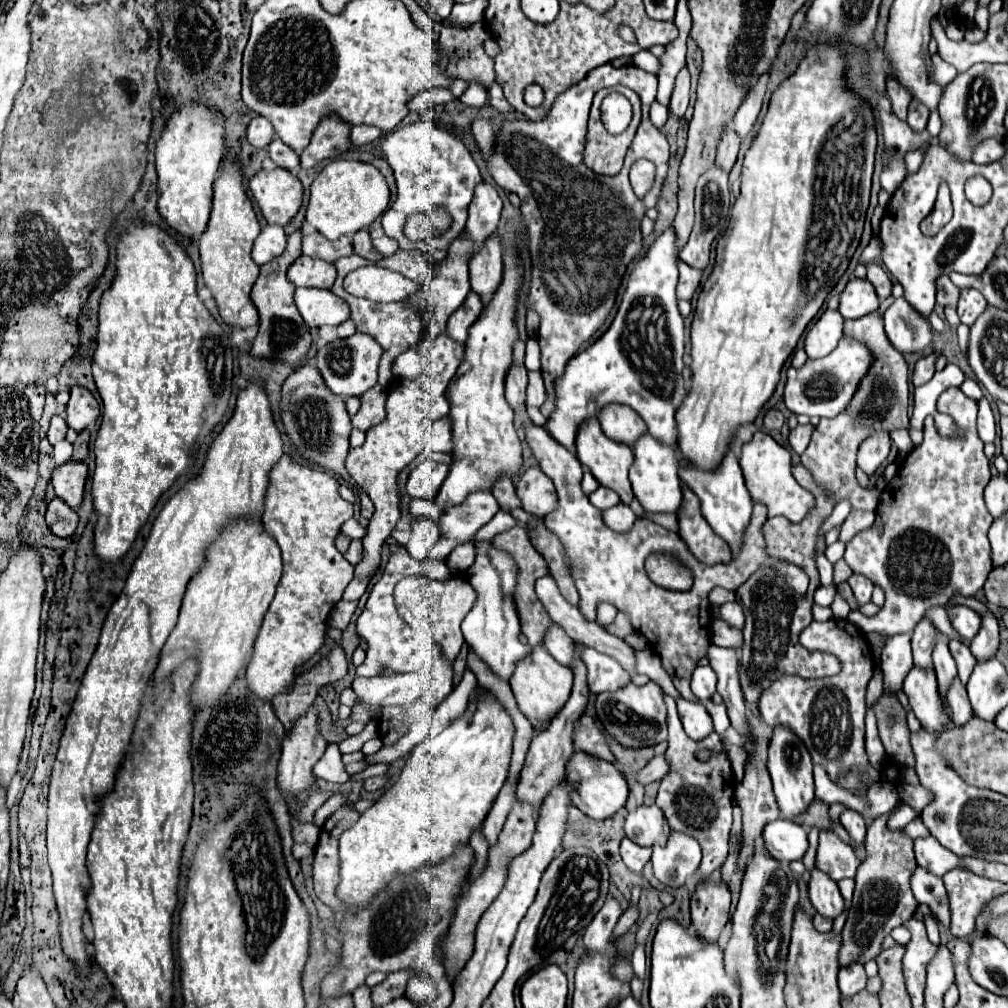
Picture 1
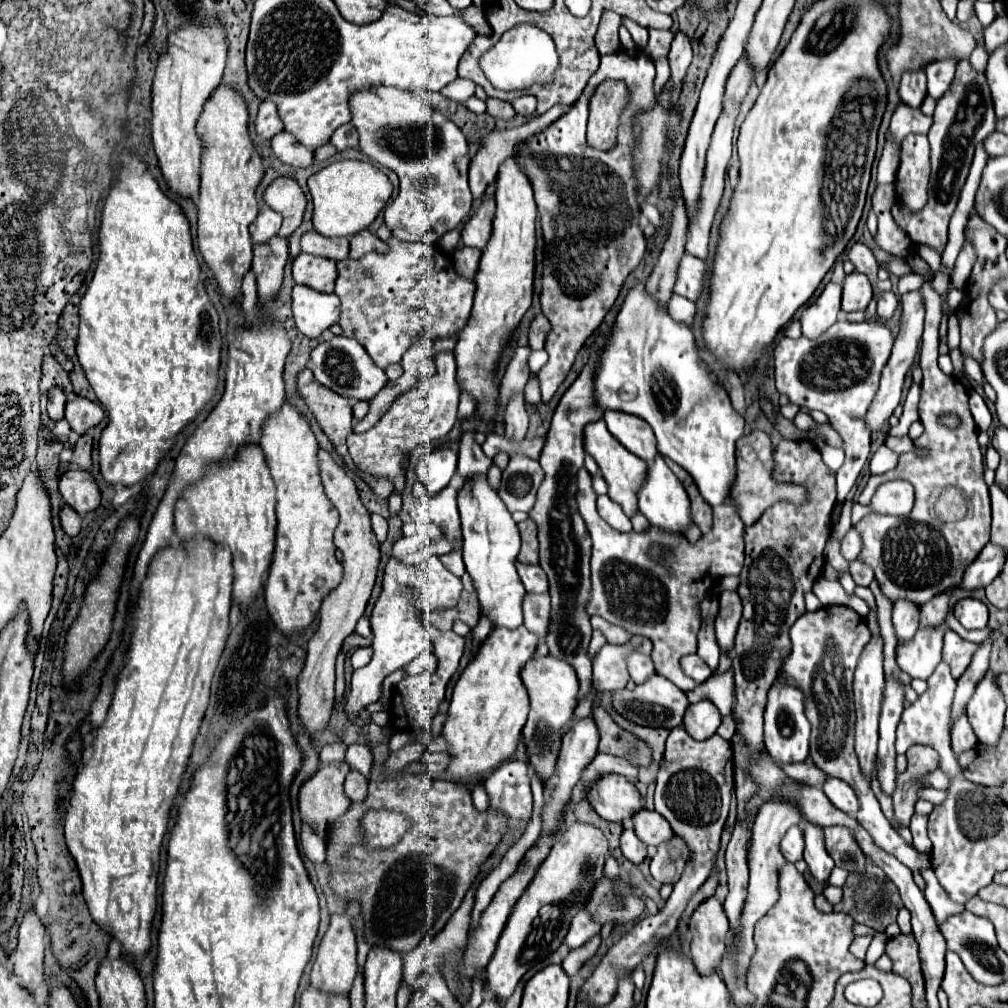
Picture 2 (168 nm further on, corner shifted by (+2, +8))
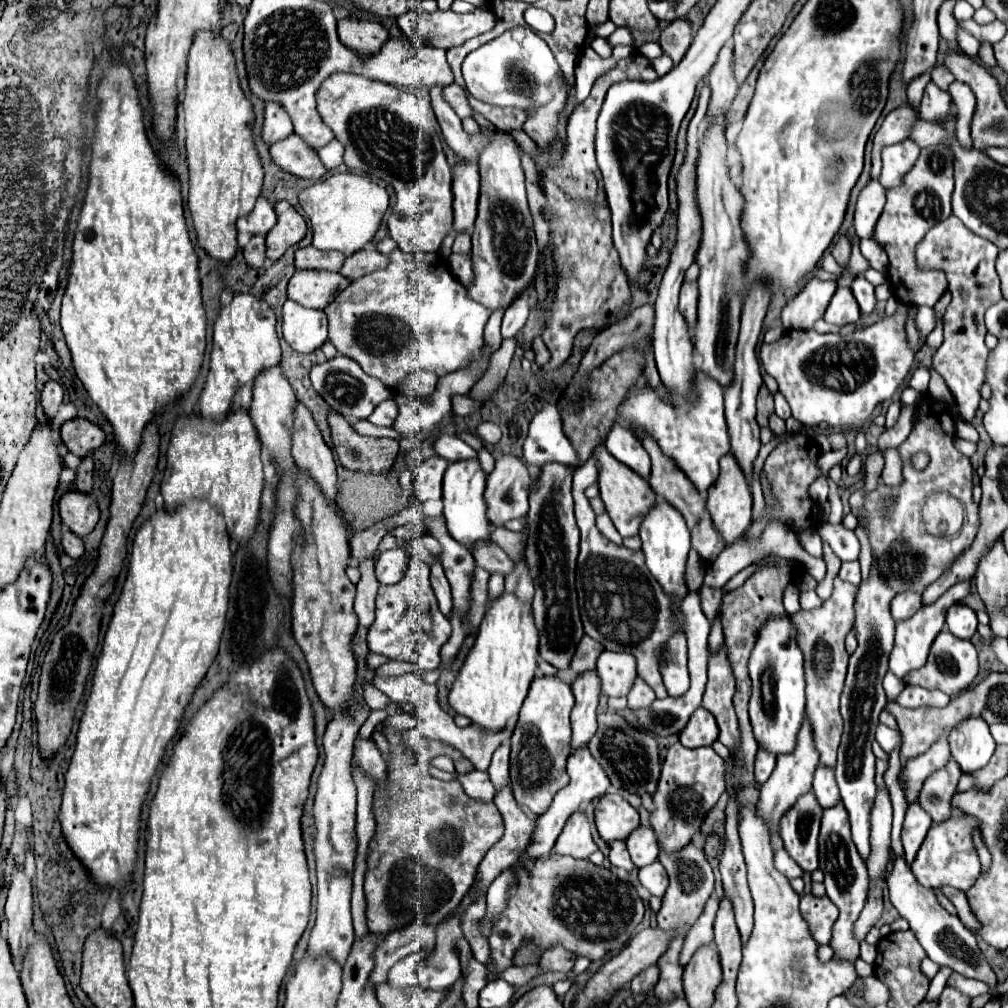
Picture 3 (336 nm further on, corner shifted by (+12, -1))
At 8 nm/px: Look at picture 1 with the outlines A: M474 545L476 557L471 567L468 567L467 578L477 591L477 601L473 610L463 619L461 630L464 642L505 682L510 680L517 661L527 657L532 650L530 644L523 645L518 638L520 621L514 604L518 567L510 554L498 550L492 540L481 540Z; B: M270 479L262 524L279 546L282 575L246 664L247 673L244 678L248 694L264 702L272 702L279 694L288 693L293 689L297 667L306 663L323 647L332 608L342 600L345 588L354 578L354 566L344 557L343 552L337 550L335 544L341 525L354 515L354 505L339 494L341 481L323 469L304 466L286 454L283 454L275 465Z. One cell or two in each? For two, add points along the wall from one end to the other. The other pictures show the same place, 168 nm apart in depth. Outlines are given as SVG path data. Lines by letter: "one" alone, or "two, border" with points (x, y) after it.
A: one
B: one

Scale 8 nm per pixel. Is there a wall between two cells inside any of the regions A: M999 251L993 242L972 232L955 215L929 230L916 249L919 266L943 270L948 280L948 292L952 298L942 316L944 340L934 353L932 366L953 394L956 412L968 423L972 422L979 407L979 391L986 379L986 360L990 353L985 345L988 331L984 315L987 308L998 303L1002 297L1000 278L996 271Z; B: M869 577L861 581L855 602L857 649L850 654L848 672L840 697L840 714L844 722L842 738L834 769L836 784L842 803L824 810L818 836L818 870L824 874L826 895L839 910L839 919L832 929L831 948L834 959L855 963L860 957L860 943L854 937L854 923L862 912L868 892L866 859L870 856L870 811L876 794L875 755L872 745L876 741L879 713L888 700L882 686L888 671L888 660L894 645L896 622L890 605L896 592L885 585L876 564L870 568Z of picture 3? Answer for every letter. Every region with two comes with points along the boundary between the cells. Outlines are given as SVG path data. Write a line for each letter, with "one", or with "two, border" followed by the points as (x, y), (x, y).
A: one
B: two, border (843, 803), (847, 812), (851, 839), (864, 862)

